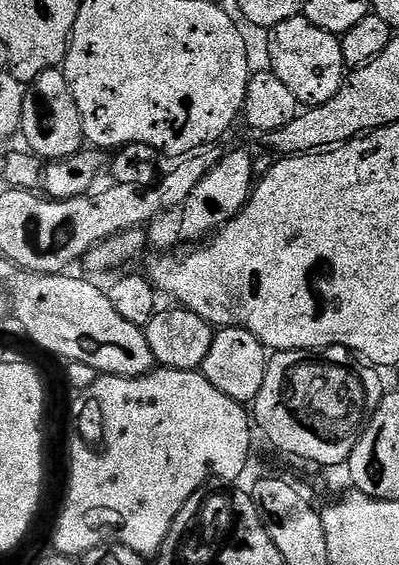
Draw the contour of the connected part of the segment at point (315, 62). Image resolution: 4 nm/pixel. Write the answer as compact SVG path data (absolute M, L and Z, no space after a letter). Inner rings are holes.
M303 16L283 20L283 24L273 27L268 31L269 38L269 63L268 69L291 91L291 96L302 107L322 106L339 92L345 83L347 67L343 60L341 39L336 34L327 32L311 20Z

